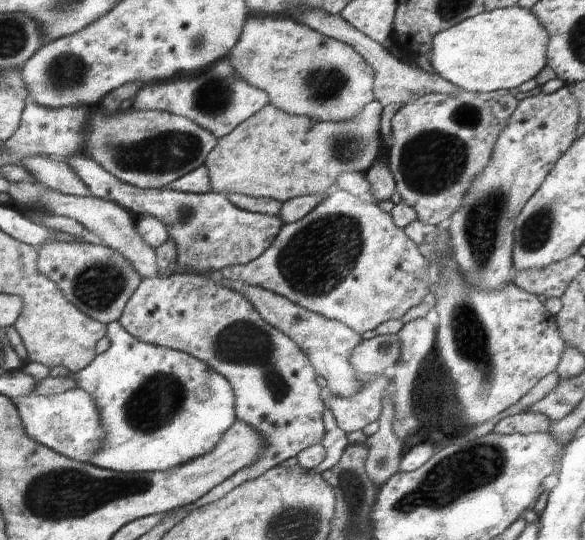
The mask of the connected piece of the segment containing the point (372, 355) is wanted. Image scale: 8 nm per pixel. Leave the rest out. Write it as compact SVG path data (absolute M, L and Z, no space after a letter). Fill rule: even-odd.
M393 333L361 341L352 350L352 356L348 361L356 372L380 375L385 370L393 368L399 355L400 338Z

